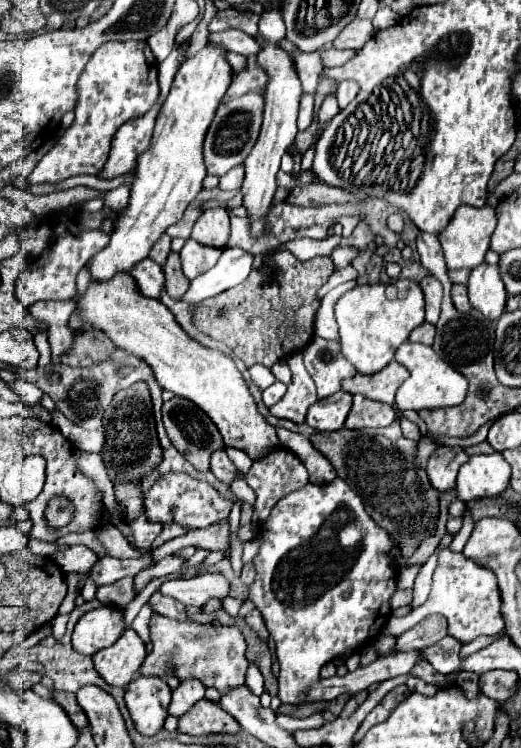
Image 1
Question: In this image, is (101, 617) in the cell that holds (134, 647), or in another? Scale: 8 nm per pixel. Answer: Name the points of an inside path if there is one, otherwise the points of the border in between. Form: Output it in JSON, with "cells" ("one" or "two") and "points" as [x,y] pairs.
{"cells":"two","points":[[93,657],[96,652],[115,644],[128,626]]}

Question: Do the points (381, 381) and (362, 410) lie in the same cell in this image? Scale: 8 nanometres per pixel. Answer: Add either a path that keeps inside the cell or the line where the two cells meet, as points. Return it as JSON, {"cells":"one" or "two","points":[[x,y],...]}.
{"cells":"two","points":[[353,395],[363,394],[364,396],[371,398],[372,400],[377,400],[378,402],[385,402],[386,404],[395,406]]}

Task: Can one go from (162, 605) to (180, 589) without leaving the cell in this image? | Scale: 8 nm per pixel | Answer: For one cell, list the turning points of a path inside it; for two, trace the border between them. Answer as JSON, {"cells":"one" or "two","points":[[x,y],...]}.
{"cells":"two","points":[[159,591],[165,595],[172,596],[172,598],[184,604],[187,608]]}

